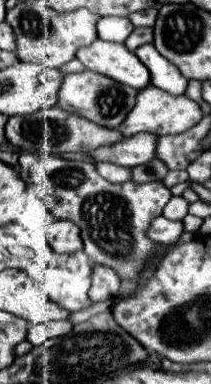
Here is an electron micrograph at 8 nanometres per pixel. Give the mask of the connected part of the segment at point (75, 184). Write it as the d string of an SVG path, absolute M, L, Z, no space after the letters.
M20 153L20 161L18 161L18 169L20 169L20 175L22 179L28 183L28 191L36 193L44 203L46 207L52 211L54 219L68 219L68 221L76 221L76 225L80 225L80 231L82 231L82 241L84 241L84 251L86 255L96 263L96 265L108 265L112 269L116 269L116 273L122 277L122 279L128 279L128 277L134 277L142 265L144 265L144 259L154 253L154 247L156 243L154 241L148 241L148 237L144 237L144 231L148 229L150 221L158 215L162 215L162 209L164 205L170 201L172 193L168 187L164 187L162 183L144 183L144 185L138 185L138 183L132 183L132 181L126 181L126 183L110 183L106 179L102 179L98 173L96 173L96 167L92 163L82 163L82 161L66 161L66 159L60 159L60 157L52 157L52 155L40 155L40 153Z

